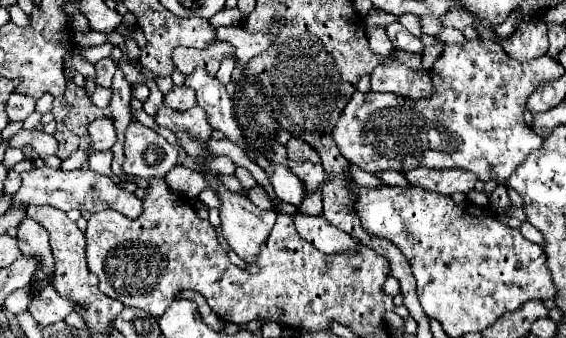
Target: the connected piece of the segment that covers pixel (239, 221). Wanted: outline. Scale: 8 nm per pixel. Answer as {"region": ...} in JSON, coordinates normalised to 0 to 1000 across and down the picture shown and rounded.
{"region":[[[359,500],[355,518],[366,530],[369,553],[373,553],[373,559],[383,571],[383,583],[390,589],[387,636],[390,636],[390,695],[394,695],[394,707],[405,719],[405,731],[408,731],[426,766],[433,766],[433,772],[440,772],[440,778],[451,778],[451,766],[443,766],[443,760],[451,760],[451,754],[458,749],[461,719],[465,719],[465,713],[472,707],[472,695],[479,689],[482,660],[486,660],[486,642],[489,642],[486,624],[465,624],[465,618],[458,618],[454,607],[447,607],[436,583],[405,565],[405,559],[390,541],[390,530],[387,530],[390,518],[387,518],[387,512],[373,512],[373,506]]]}

